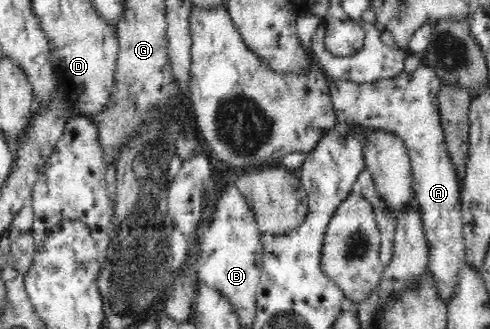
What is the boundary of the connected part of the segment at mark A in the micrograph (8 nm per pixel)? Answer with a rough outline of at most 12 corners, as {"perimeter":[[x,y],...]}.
{"perimeter":[[423,62],[328,81],[339,122],[401,137],[448,304],[467,262],[459,178]]}

